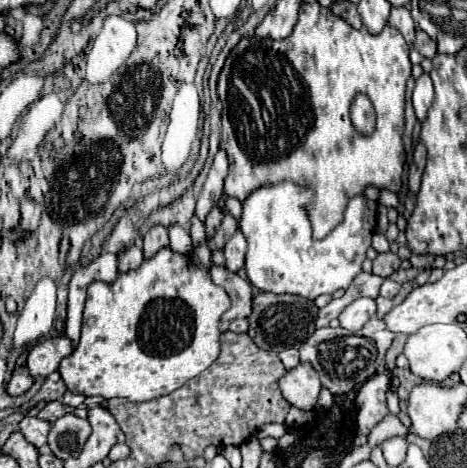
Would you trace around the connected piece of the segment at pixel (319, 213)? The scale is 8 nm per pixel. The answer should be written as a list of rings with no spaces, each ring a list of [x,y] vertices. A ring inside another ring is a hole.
[[[317,2],[301,4],[293,34],[285,40],[255,36],[241,38],[227,56],[217,80],[217,94],[223,104],[221,118],[227,130],[221,140],[221,148],[229,156],[225,194],[235,196],[243,202],[255,188],[285,180],[313,188],[315,196],[307,212],[313,226],[313,238],[323,240],[333,228],[343,222],[347,200],[363,194],[365,186],[371,184],[375,188],[399,192],[405,164],[401,136],[405,128],[405,82],[409,76],[409,46],[395,28],[385,26],[377,36],[369,34],[367,30],[363,34],[363,30],[355,30],[353,26],[345,24],[345,20],[333,16],[329,8],[323,8]],[[359,92],[367,94],[377,114],[375,130],[369,136],[359,134],[349,116],[351,102]]]

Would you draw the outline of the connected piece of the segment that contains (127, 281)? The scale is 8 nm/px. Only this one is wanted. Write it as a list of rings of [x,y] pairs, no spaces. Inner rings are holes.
[[[163,248],[153,258],[145,260],[141,268],[119,274],[117,280],[109,284],[97,280],[89,286],[83,310],[81,340],[73,354],[63,358],[59,374],[71,392],[85,396],[103,396],[107,400],[119,396],[133,402],[145,402],[169,394],[199,376],[217,360],[221,334],[219,320],[229,306],[231,302],[227,292],[215,286],[189,256]]]

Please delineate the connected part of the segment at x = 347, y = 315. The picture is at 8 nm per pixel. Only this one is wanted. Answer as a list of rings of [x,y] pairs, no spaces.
[[[357,298],[355,302],[351,302],[339,316],[339,322],[341,322],[341,328],[345,330],[359,330],[363,328],[363,324],[375,316],[375,310],[377,310],[377,304],[373,298]]]

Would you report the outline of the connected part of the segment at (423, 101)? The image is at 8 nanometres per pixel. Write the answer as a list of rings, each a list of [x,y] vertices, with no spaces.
[[[423,74],[417,80],[415,90],[413,90],[413,108],[415,108],[415,114],[419,120],[425,120],[431,102],[433,102],[433,84],[431,84],[429,74]]]

